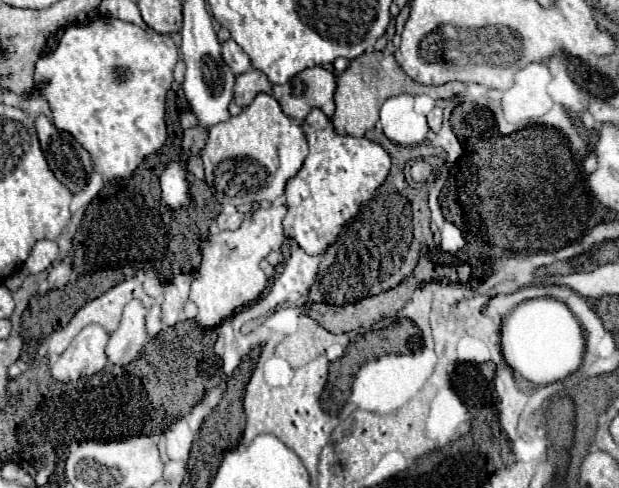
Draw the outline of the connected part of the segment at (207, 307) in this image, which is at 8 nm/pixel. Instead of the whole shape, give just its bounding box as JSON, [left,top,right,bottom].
[189,206,285,328]

